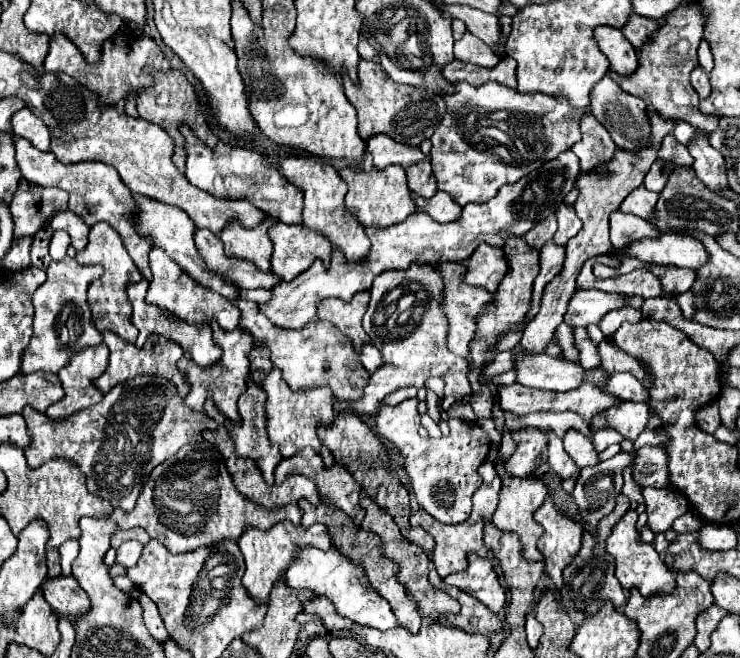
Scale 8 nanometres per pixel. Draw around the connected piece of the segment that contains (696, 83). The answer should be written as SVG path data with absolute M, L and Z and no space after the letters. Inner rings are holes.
M695 67L693 71L691 71L691 85L693 85L693 89L697 91L697 95L699 95L699 99L707 99L707 95L709 95L709 75L705 75L705 71L701 69L701 67Z

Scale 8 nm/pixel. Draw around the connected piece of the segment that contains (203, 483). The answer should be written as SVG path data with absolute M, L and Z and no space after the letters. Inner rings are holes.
M201 441L179 449L179 453L155 467L141 489L135 509L123 511L117 507L111 513L117 529L125 531L143 527L151 539L163 543L171 553L183 553L219 539L239 539L245 527L259 527L265 531L277 521L301 521L303 513L295 503L267 509L239 493L227 471L223 455L215 451L217 449L211 443Z

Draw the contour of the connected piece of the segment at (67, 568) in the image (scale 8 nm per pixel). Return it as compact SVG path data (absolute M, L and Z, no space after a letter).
M77 539L68 540L59 549L59 553L61 553L61 565L63 565L63 575L71 575L71 563L77 557L79 549L80 546Z

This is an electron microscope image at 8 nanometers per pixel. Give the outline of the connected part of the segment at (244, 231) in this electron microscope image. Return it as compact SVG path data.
M273 217L263 219L257 227L245 227L239 221L227 223L227 227L219 233L225 251L229 255L237 255L253 261L259 269L269 271L269 259L273 255L273 243L267 235L267 229L276 223Z

